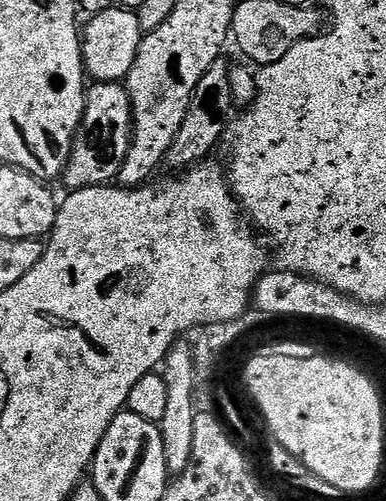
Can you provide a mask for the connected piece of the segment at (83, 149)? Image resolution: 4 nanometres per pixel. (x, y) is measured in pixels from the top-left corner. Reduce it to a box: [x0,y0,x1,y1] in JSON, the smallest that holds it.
[61,82,131,192]

